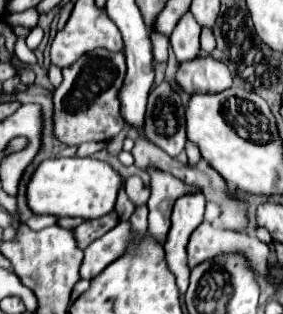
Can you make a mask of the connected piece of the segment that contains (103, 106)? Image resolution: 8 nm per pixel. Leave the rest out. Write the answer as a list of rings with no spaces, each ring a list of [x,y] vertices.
[[[94,49],[86,53],[86,57],[80,57],[70,69],[62,69],[64,81],[54,91],[54,123],[56,123],[56,137],[66,145],[82,145],[86,141],[110,141],[118,135],[119,124],[124,120],[120,114],[120,101],[118,92],[122,87],[124,75],[126,75],[126,57],[122,51],[110,53],[108,49]]]

